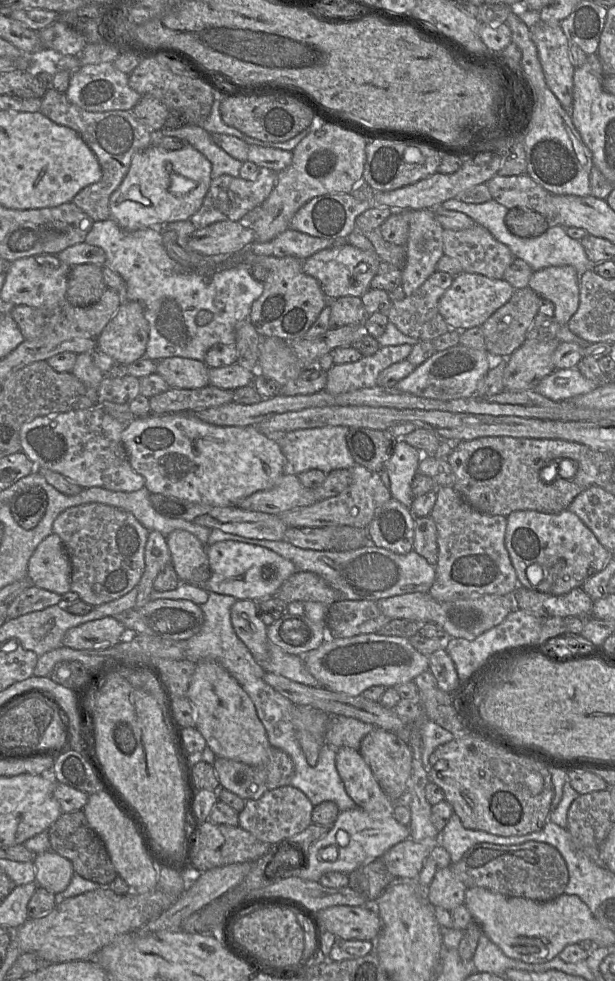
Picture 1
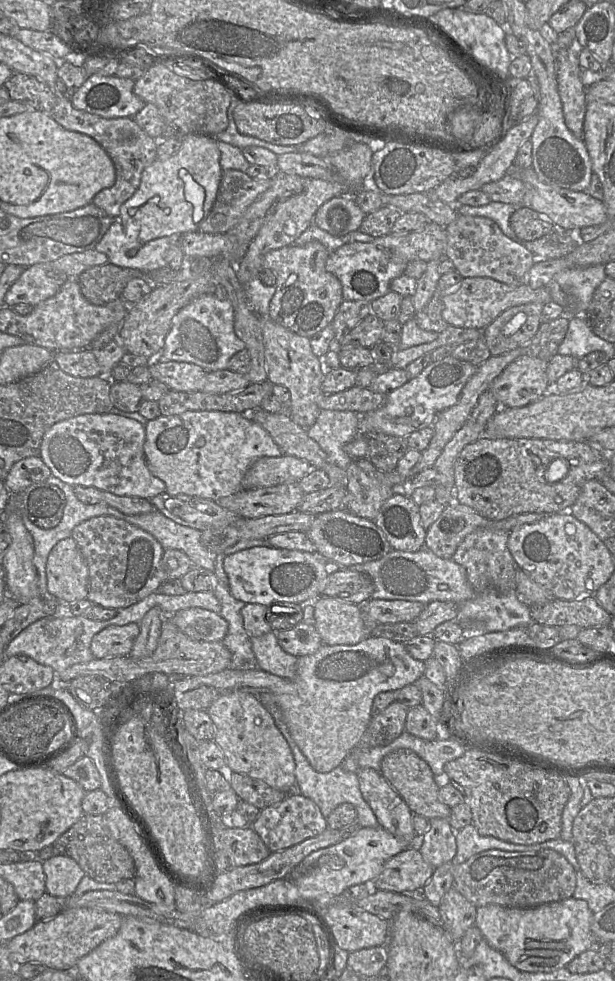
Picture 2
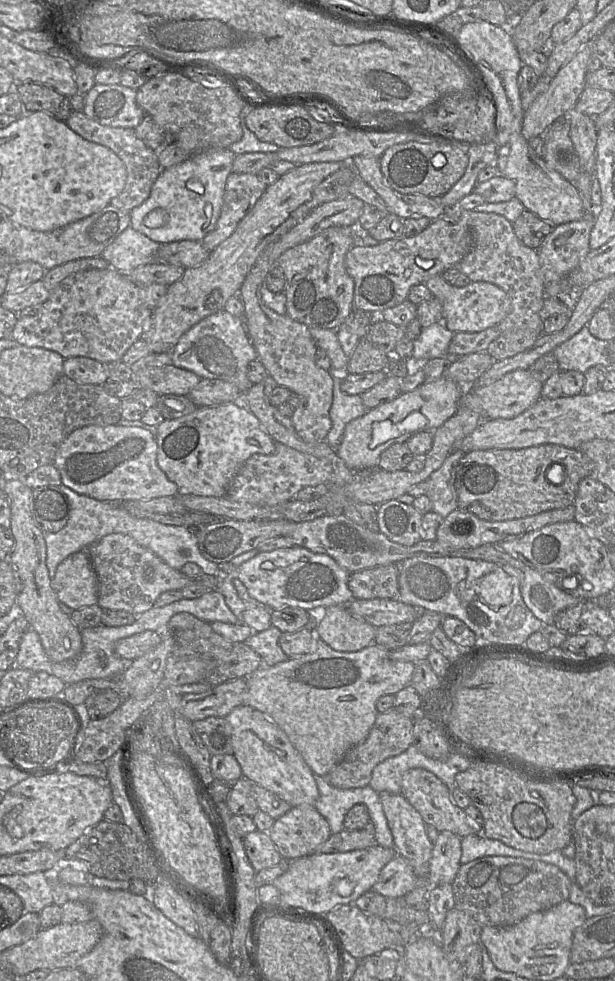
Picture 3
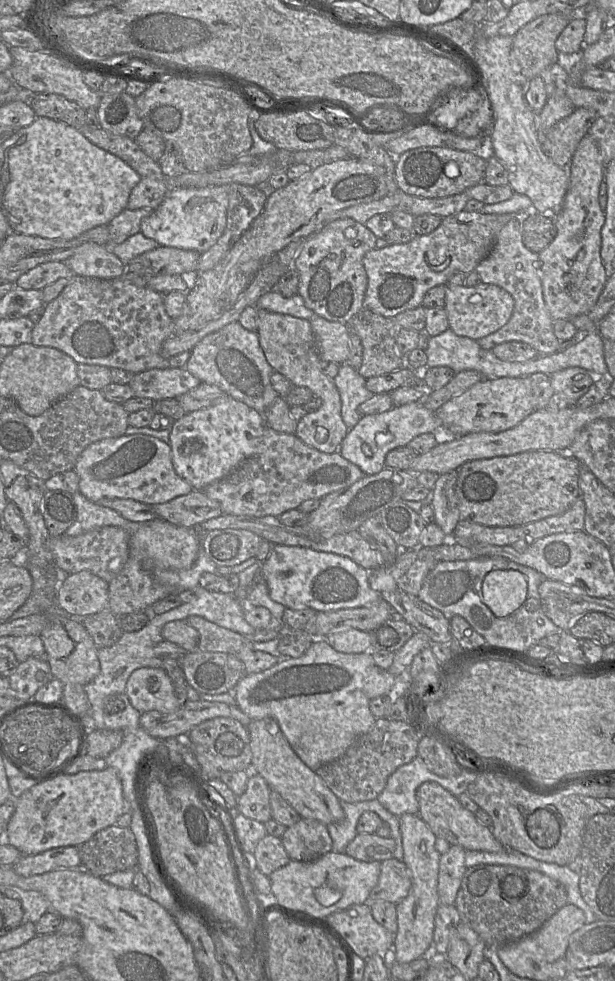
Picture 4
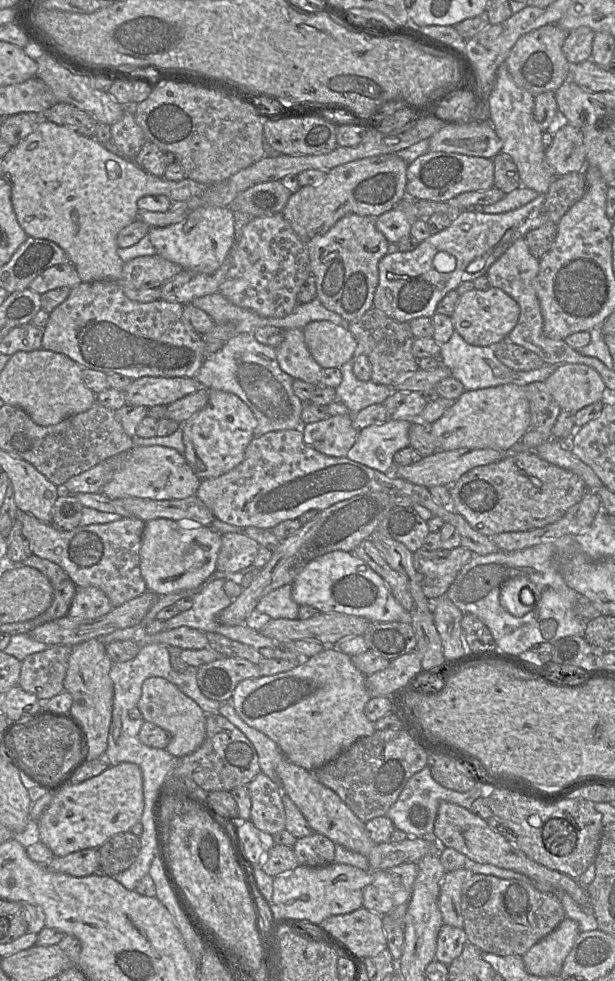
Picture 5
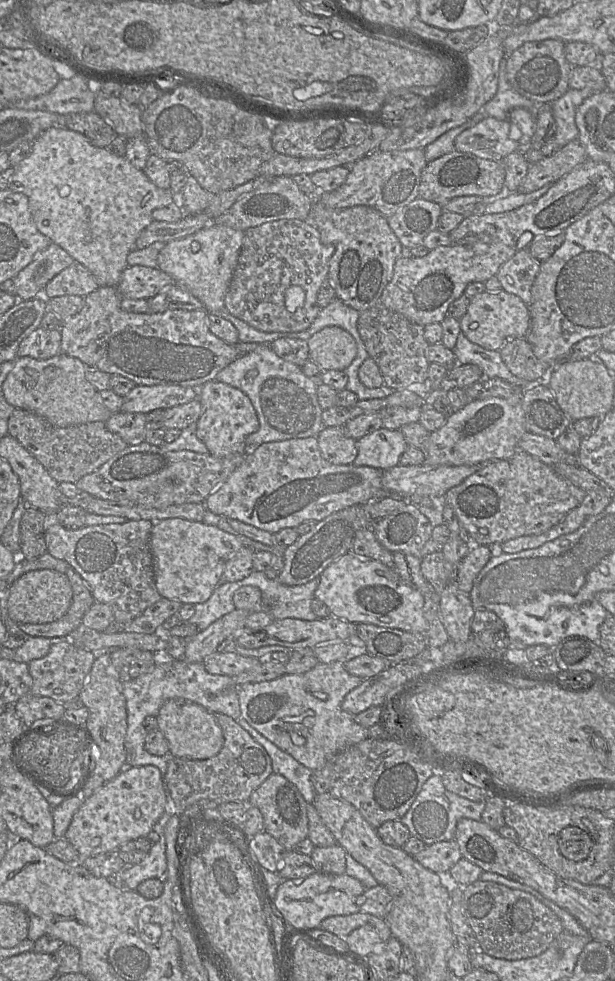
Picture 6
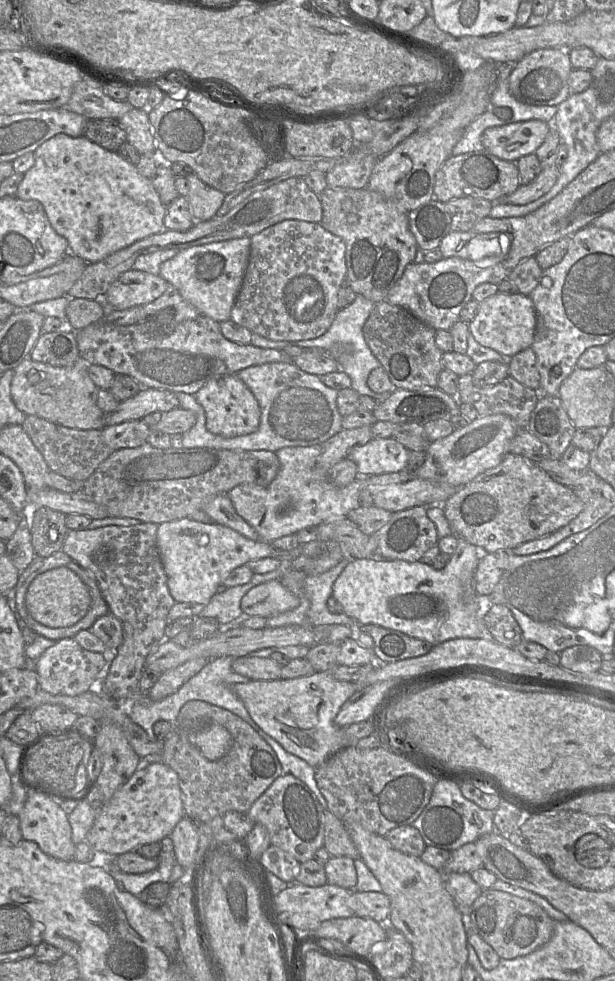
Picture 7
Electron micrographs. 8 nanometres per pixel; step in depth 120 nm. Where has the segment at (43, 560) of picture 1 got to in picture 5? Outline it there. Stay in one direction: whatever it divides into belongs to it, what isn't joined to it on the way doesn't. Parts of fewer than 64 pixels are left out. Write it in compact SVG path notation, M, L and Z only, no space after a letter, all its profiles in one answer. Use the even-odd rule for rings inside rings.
M80 586L76 589L68 615L72 618L95 619L113 608L108 596L99 588Z

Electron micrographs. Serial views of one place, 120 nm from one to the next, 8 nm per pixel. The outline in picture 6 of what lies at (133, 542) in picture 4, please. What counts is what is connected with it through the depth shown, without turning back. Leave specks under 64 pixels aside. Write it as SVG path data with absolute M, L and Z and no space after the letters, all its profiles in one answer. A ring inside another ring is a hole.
M172 518L154 523L150 547L158 592L162 597L182 604L206 602L223 576L227 561L242 546L244 545L233 534L203 522Z

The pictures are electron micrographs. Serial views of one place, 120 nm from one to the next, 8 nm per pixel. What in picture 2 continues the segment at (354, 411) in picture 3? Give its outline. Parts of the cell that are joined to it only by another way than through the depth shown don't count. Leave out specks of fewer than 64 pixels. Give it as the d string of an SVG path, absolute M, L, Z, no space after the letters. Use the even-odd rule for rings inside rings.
M320 410L316 423L307 429L307 435L320 445L332 464L345 470L353 459L345 452L344 446L358 435L360 417L353 411Z

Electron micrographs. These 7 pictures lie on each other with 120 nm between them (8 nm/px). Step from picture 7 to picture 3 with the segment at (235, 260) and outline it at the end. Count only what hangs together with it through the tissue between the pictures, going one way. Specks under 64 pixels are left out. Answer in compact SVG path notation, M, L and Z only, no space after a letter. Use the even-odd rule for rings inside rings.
M207 149L182 163L163 169L150 196L129 213L130 226L160 244L182 240L201 241L212 231L223 205L226 180L232 173L236 153L229 149Z

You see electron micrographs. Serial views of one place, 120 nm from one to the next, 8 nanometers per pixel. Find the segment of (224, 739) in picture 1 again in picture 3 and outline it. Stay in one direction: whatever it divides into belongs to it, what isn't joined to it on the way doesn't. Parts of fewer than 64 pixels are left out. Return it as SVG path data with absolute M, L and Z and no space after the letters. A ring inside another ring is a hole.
M243 703L235 707L225 719L232 730L232 755L238 761L243 777L273 792L292 807L314 805L319 797L314 773L286 733L269 715Z

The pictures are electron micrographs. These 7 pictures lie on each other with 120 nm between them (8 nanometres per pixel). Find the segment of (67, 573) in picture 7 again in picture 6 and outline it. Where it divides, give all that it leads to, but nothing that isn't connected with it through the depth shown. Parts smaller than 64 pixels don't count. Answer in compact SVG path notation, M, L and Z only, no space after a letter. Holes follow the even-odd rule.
M50 569L32 570L21 575L10 585L6 601L8 616L17 624L53 622L67 612L72 595L72 587L65 574Z

